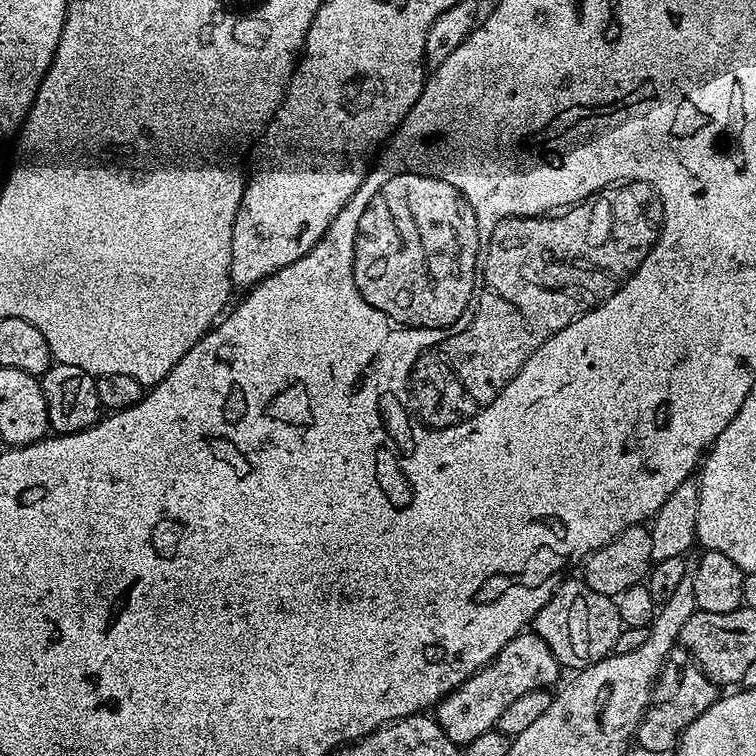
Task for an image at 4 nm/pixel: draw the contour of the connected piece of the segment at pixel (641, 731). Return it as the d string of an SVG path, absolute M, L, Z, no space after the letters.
M682 646L674 648L653 685L652 702L655 708L658 705L652 712L654 720L648 716L641 721L634 737L637 745L640 744L642 749L652 754L673 751L681 733L688 728L690 722L696 721L706 709L710 708L719 694L717 685L697 667L688 652Z

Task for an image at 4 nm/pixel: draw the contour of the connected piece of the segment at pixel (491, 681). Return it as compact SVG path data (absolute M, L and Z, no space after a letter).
M525 630L509 644L502 646L491 664L478 669L435 705L434 718L450 742L461 746L469 744L478 738L478 734L495 729L498 718L502 718L502 710L506 710L510 702L522 698L522 694L527 692L551 689L551 684L559 678L560 672L562 665L554 658L550 646L546 646L546 642L542 642L535 631Z

